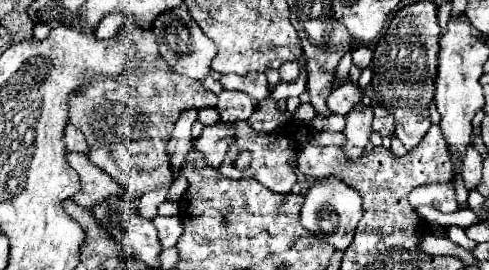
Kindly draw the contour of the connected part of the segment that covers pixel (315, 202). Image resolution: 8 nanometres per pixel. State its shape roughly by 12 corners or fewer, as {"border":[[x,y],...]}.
{"border":[[342,180],[316,182],[302,226],[348,248],[362,218],[358,190]]}

